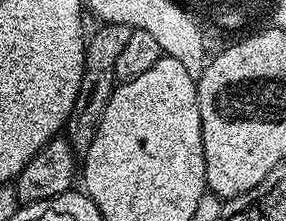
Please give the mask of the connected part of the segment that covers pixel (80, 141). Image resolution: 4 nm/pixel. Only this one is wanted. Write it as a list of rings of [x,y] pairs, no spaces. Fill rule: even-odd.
[[[106,22],[97,25],[97,30],[87,35],[84,43],[84,67],[82,80],[78,84],[78,96],[74,100],[74,108],[66,123],[66,137],[77,155],[82,156],[90,148],[94,136],[98,132],[98,124],[102,120],[102,112],[106,112],[106,104],[117,85],[116,65],[122,48],[126,48],[132,35],[132,27],[126,24]]]

